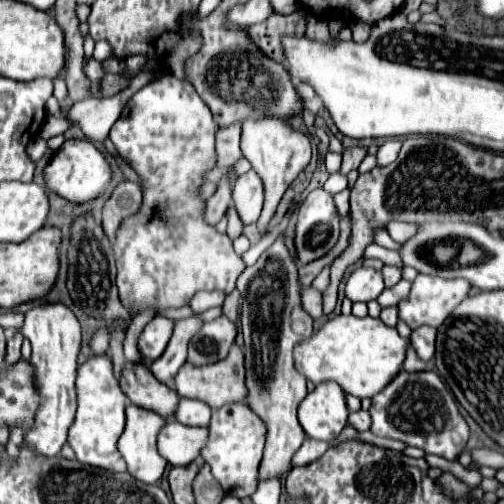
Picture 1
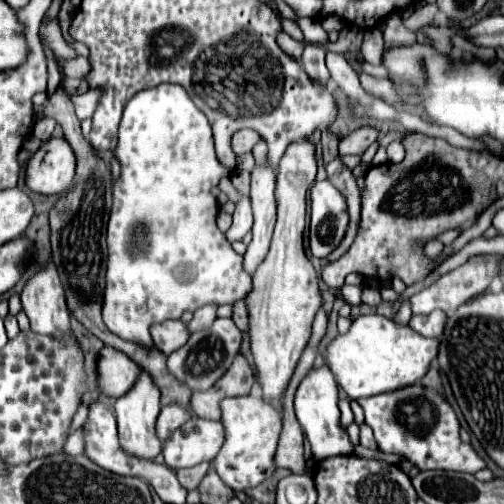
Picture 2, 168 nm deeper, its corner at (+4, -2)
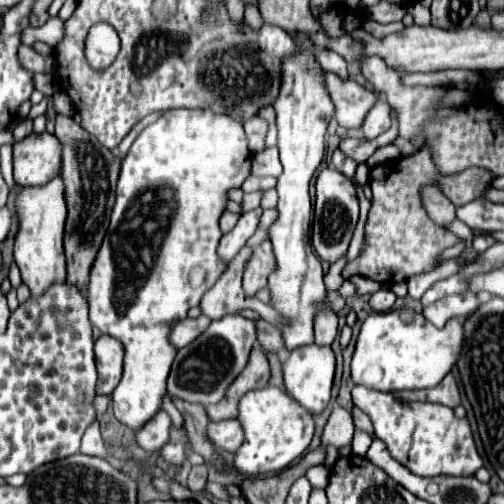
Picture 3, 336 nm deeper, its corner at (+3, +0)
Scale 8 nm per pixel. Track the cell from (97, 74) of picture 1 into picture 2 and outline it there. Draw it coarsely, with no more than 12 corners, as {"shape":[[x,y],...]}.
{"shape":[[58,21],[42,25],[40,35],[56,57],[74,59],[76,51],[64,41]]}

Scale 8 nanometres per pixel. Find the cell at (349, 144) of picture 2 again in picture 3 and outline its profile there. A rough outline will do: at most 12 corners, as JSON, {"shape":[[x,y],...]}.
{"shape":[[377,101],[363,123],[365,139],[391,127],[391,107]]}

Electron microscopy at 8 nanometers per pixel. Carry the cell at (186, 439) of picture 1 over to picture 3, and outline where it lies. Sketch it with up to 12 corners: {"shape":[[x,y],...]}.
{"shape":[[237,419],[209,423],[209,439],[229,453],[245,441]]}

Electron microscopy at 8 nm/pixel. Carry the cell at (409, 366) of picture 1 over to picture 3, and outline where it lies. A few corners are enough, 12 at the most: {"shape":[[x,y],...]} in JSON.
{"shape":[[451,373],[433,389],[397,391],[401,401],[461,403]]}

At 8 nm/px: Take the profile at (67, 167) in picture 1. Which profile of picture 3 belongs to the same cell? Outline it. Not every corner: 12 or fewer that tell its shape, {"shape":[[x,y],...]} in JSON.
{"shape":[[31,133],[13,145],[21,187],[49,183],[61,169],[61,143]]}

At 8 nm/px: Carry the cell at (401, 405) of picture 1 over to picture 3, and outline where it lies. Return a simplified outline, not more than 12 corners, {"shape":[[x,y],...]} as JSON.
{"shape":[[363,385],[353,403],[419,477],[483,467],[469,421]]}

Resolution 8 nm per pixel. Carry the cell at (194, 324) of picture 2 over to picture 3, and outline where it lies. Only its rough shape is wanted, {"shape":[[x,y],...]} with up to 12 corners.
{"shape":[[243,247],[227,263],[199,307],[209,319],[241,309],[261,313],[279,327],[275,309],[249,299],[241,279],[253,247]]}

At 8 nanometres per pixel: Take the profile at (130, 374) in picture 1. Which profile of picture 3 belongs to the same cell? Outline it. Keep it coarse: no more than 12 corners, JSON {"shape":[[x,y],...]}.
{"shape":[[115,337],[95,341],[97,393],[111,395],[123,373]]}

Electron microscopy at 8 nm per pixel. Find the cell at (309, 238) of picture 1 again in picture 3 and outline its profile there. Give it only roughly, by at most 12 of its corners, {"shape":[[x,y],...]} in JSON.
{"shape":[[323,169],[315,181],[311,245],[321,261],[347,255],[359,221],[349,177]]}

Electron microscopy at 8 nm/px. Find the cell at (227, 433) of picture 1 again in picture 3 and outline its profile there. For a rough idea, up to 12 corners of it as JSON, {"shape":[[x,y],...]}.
{"shape":[[287,391],[243,395],[233,471],[263,477],[309,447],[313,413]]}

